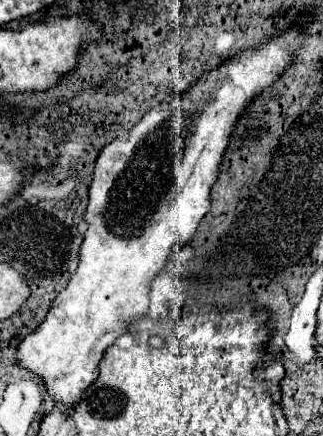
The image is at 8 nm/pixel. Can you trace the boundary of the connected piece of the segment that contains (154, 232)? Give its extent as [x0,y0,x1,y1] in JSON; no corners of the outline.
[17,25,305,413]

